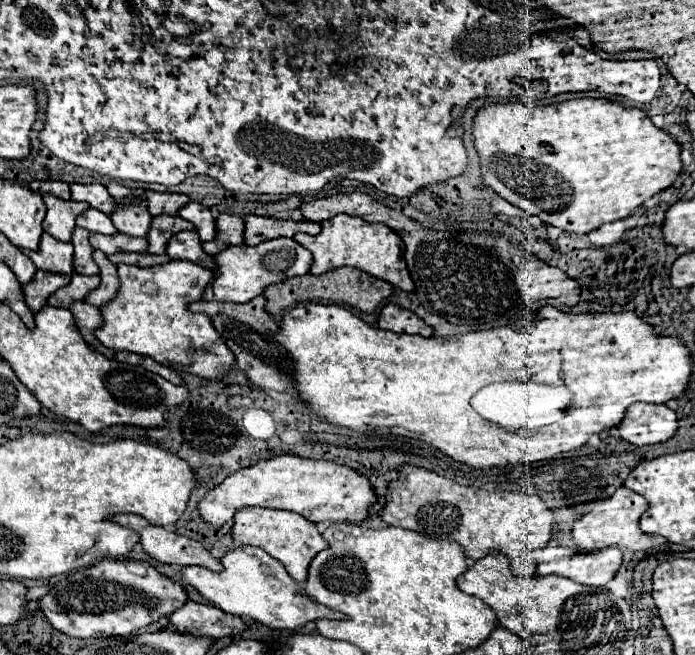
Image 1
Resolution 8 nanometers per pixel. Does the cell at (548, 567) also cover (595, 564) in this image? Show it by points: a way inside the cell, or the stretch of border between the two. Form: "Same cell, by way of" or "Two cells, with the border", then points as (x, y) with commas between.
Same cell, by way of (573, 572)

